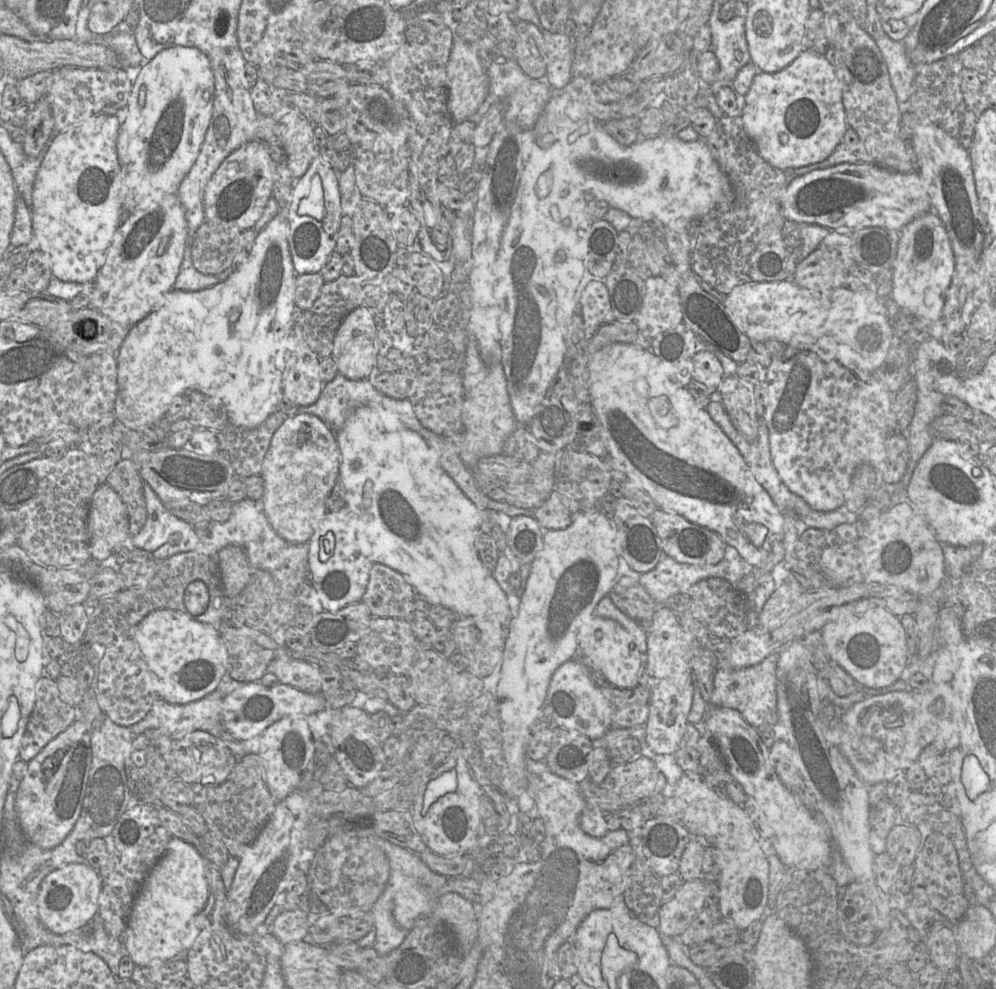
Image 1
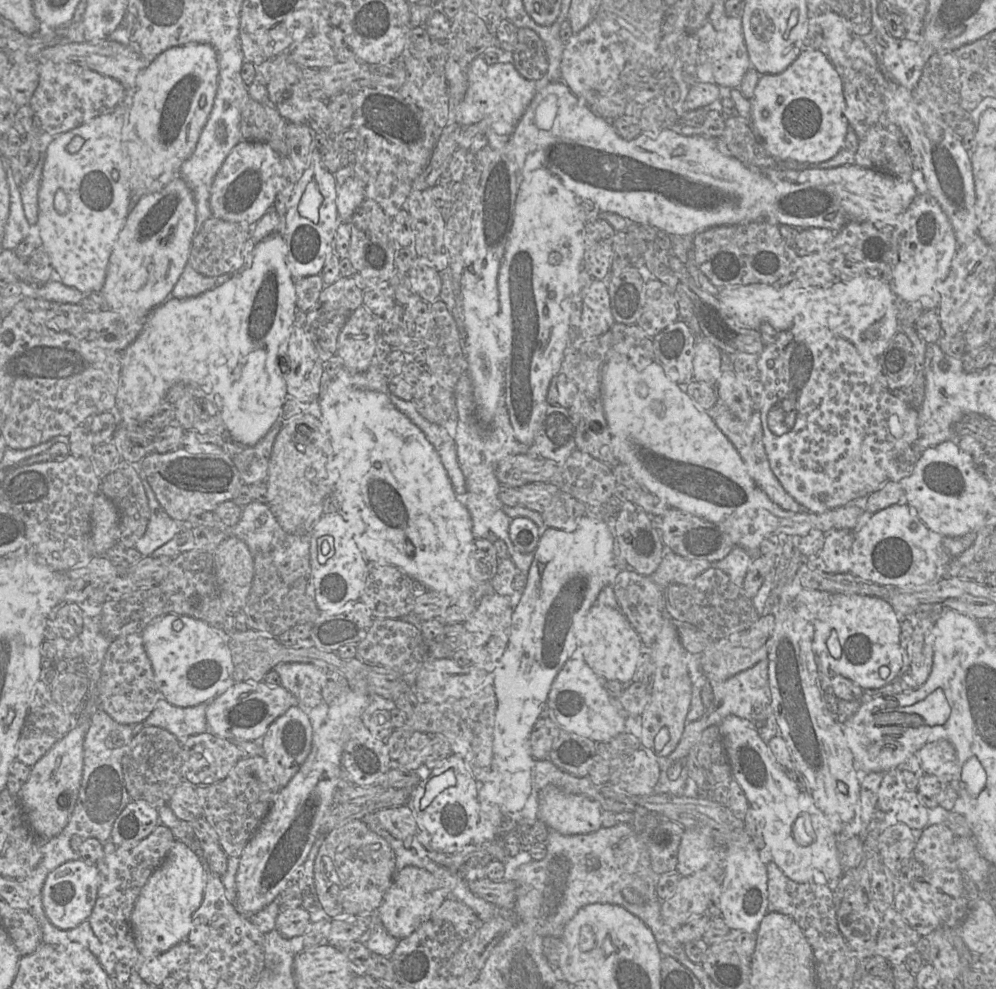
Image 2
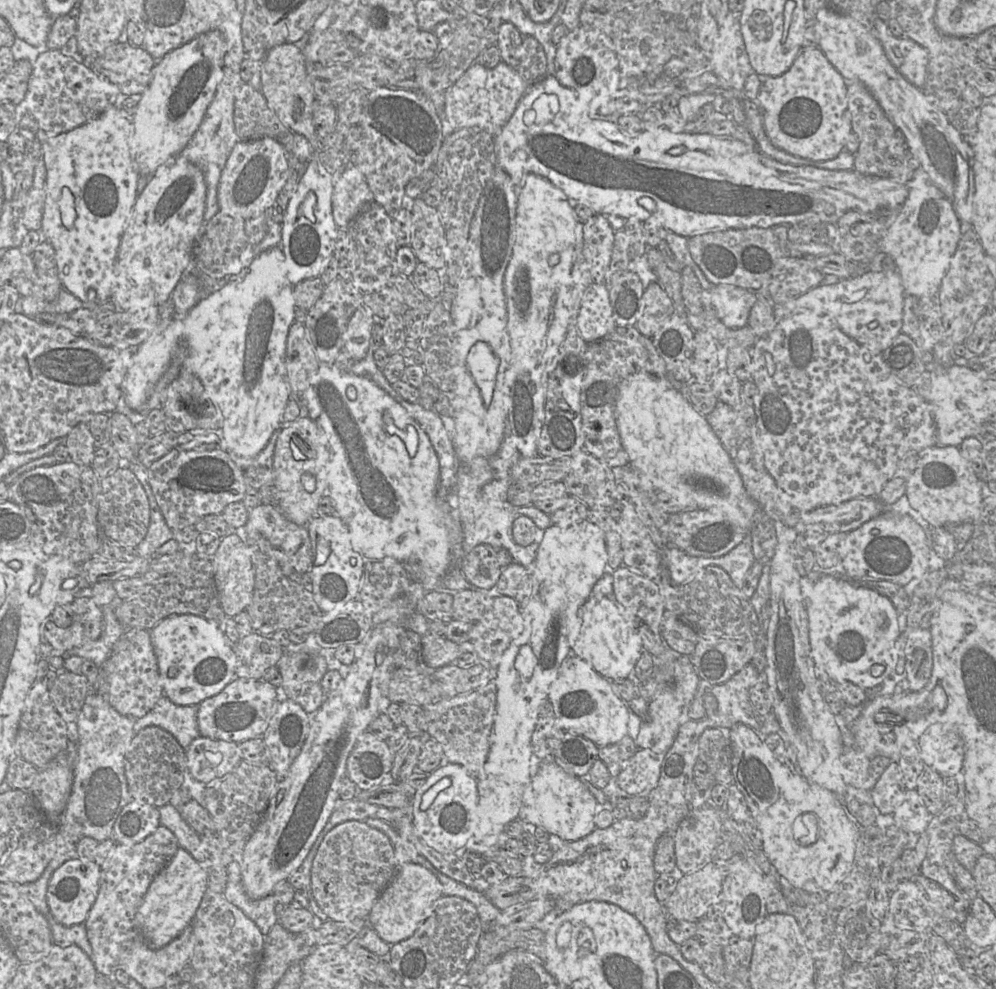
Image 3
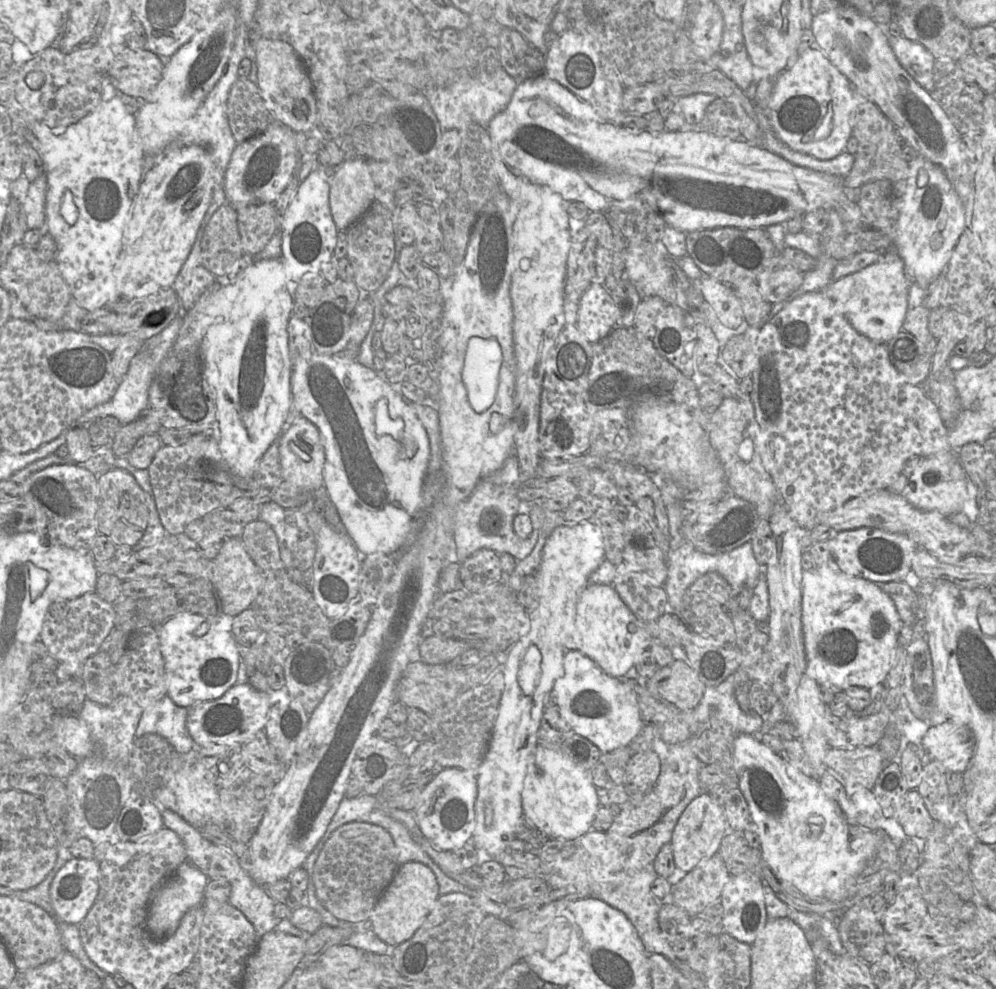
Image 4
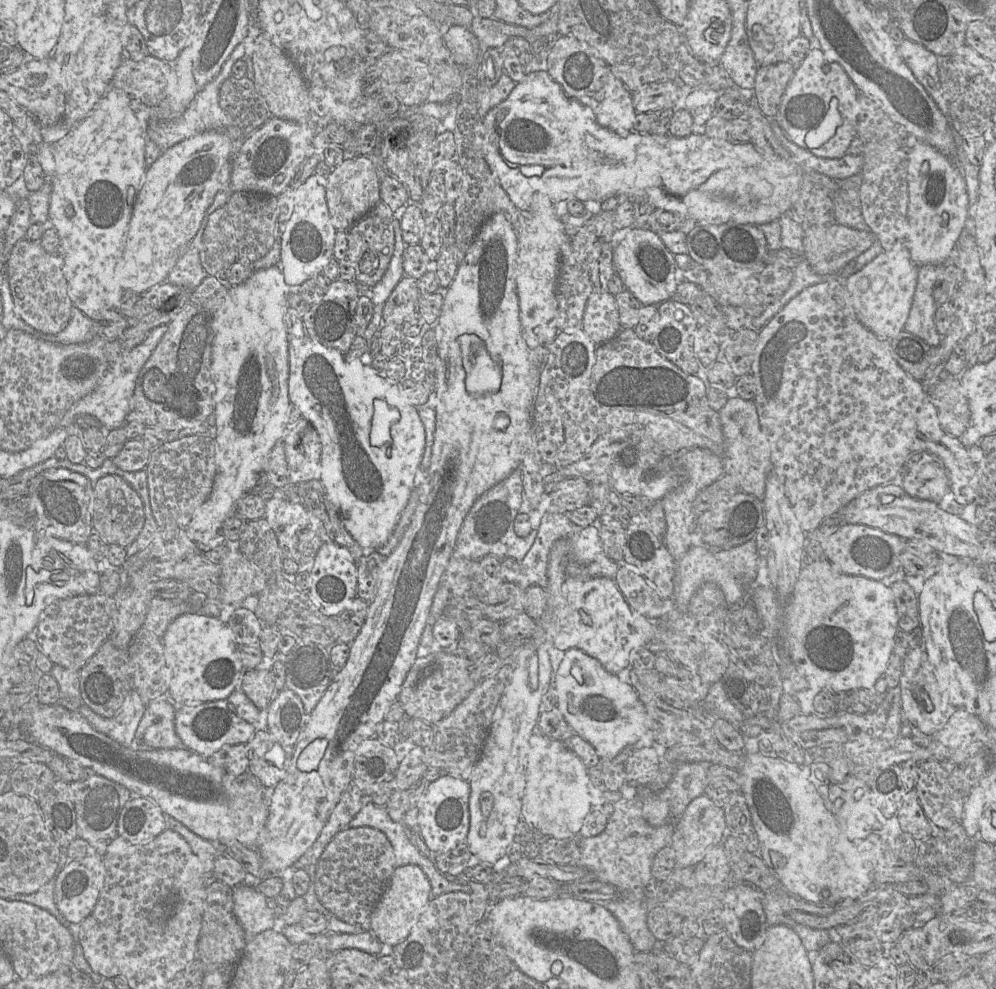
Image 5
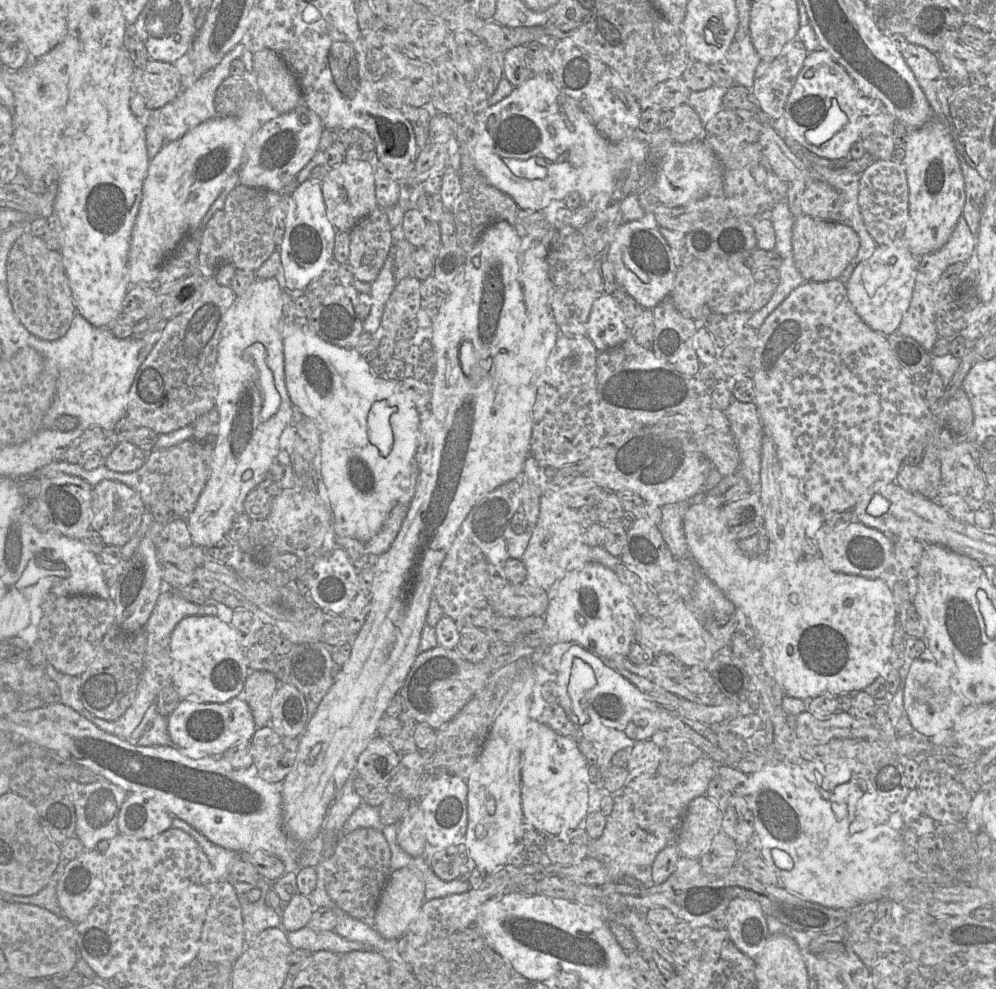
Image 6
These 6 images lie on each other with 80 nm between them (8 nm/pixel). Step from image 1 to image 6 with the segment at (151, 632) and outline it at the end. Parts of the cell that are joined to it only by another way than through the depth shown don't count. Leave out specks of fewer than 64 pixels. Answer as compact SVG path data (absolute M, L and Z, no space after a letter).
M189 615L184 617L173 629L169 650L176 662L176 673L172 679L172 685L177 691L181 700L192 700L204 703L224 703L234 697L238 697L239 699L245 700L245 691L244 691L244 683L245 679L250 672L250 668L248 666L248 661L245 656L244 648L238 642L238 636L235 629L232 627L231 623L226 623L222 621L217 615Z

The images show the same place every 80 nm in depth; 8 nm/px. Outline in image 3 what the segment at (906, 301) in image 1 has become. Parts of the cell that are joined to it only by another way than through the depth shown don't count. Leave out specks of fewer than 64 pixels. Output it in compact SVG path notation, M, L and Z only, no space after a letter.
M920 167L908 183L908 196L890 220L879 241L879 251L892 257L905 294L917 298L935 298L942 278L949 269L962 232L962 223L950 201L930 182Z

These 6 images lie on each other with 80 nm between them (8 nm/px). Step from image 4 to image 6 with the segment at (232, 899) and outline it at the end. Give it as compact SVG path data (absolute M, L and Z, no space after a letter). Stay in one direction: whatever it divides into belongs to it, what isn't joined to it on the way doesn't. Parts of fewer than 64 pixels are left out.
M260 892L259 899L248 902L244 895L237 895L244 927L245 947L251 945L255 938L265 929L281 927L280 916L266 901L266 893Z

